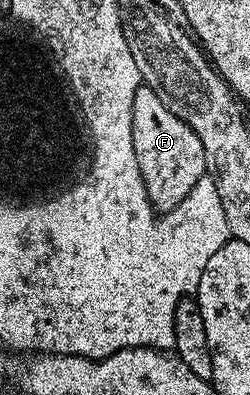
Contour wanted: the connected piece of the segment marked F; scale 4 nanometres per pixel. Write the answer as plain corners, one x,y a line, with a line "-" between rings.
146,86
135,90
135,106
131,106
131,142
135,146
147,198
158,214
173,212
175,206
191,194
191,186
207,175
203,142
199,142
195,130
191,130
183,118
175,118
155,91

